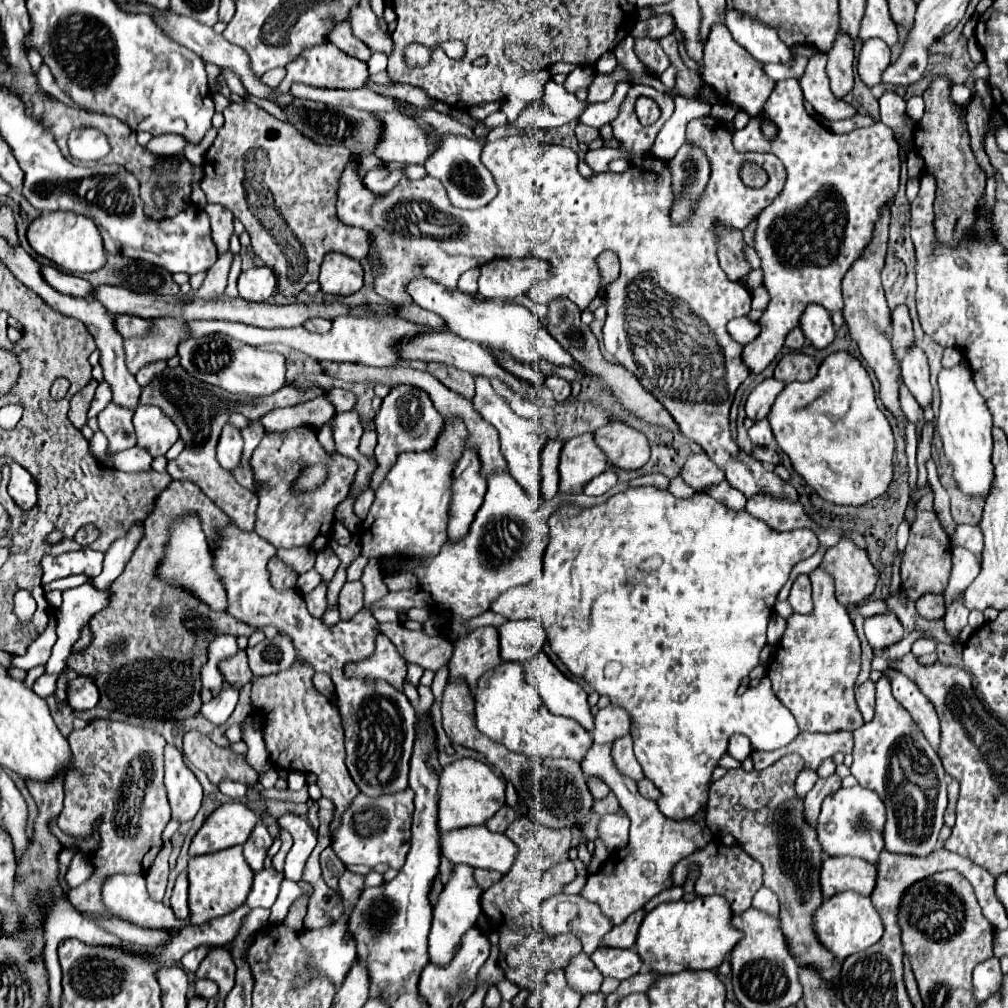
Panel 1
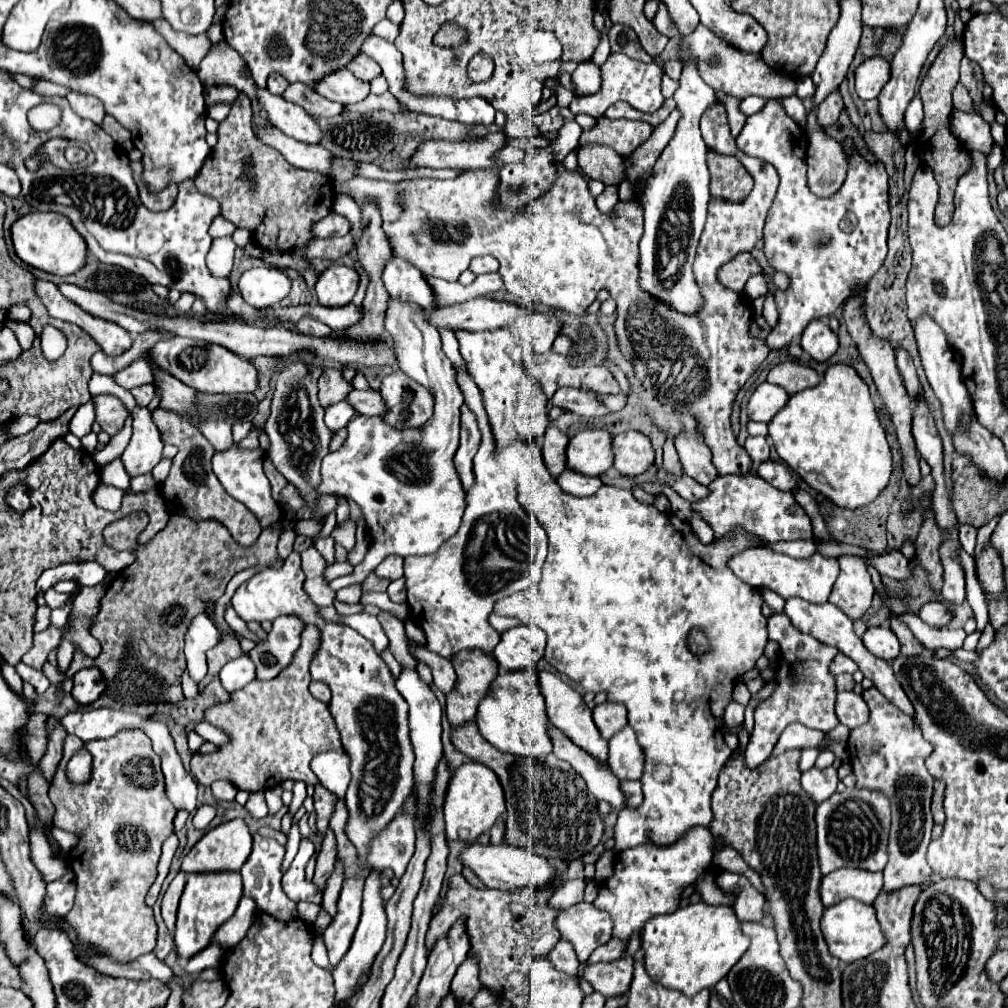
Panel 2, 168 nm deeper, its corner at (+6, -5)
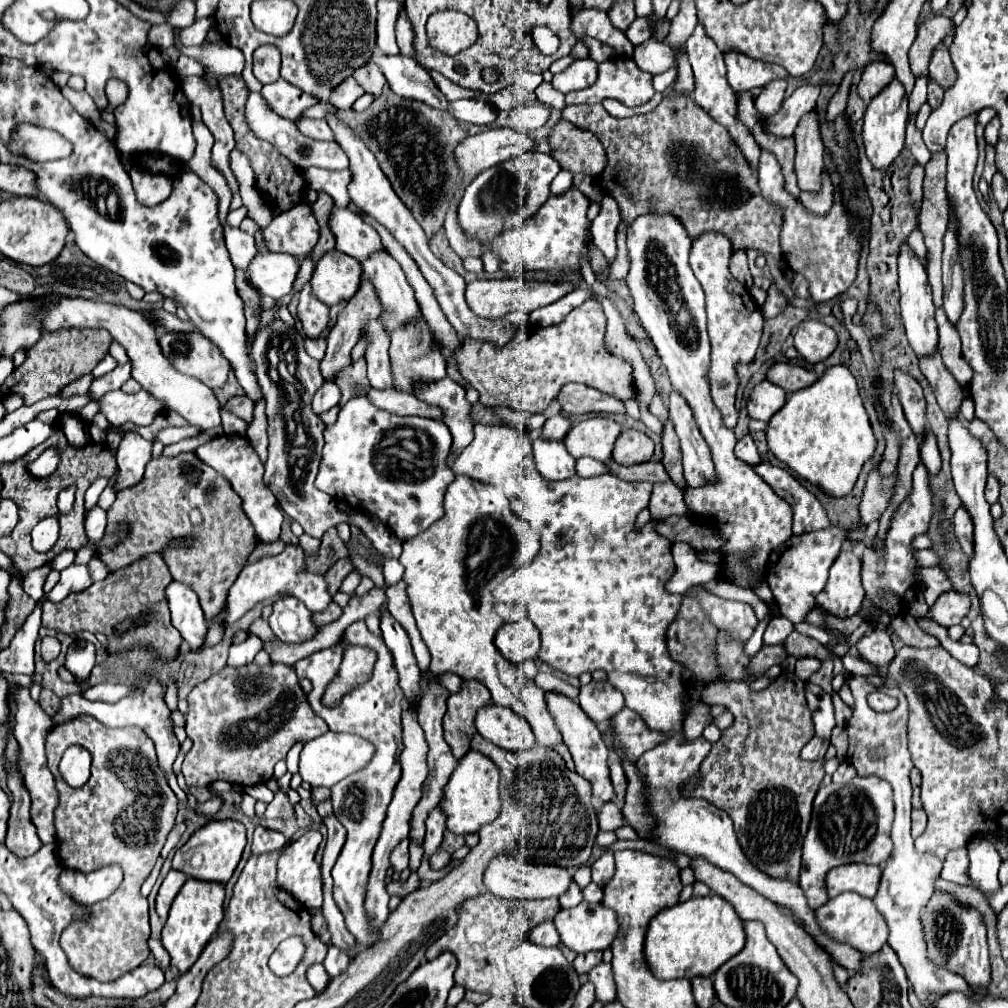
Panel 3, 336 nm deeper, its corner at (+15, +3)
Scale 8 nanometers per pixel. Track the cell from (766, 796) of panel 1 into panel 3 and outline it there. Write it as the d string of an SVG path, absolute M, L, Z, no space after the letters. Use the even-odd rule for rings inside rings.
M785 672L776 681L772 681L770 687L762 689L762 691L752 691L748 683L714 683L710 685L704 693L701 694L701 700L709 705L723 705L726 709L730 709L730 713L734 713L736 721L732 727L728 727L726 731L722 731L722 737L712 745L708 757L700 763L700 771L698 771L698 781L694 787L692 787L692 797L694 799L706 799L708 803L724 809L730 819L734 821L734 829L738 833L738 841L746 853L746 857L760 869L764 871L766 875L770 877L778 877L778 879L784 879L784 877L790 877L790 879L798 879L798 871L800 871L800 847L802 847L802 841L804 841L804 835L808 831L808 823L810 823L810 813L812 813L812 801L820 789L820 783L822 783L822 777L826 775L824 773L824 761L802 761L800 759L800 751L802 747L812 739L814 735L814 723L812 723L812 714L806 703L806 697L804 697L804 681L800 681L798 677L792 672Z

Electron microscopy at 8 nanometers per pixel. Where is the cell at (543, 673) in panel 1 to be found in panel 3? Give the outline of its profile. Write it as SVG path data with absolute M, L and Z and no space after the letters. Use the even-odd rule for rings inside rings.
M546 693L546 703L548 703L548 711L552 713L562 739L566 743L566 747L572 753L574 765L576 765L576 773L582 775L586 781L590 781L592 785L592 793L600 799L604 799L604 803L614 799L614 789L610 783L610 773L608 773L608 755L610 749L602 739L602 733L598 731L598 727L588 719L588 715L584 715L584 711L580 709L580 705L576 705L572 699L568 699L566 695L560 693Z

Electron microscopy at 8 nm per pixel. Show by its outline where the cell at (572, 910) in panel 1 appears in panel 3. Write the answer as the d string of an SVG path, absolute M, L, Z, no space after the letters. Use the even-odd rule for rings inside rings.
M582 901L572 909L560 909L554 917L560 941L574 953L606 951L618 935L616 911L602 903Z

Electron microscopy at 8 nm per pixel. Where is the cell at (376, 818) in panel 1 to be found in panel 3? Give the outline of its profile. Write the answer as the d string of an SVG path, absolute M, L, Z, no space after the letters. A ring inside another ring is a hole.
M404 839L404 843L400 843L392 855L390 855L390 863L394 867L396 873L402 873L406 867L408 867L408 841Z

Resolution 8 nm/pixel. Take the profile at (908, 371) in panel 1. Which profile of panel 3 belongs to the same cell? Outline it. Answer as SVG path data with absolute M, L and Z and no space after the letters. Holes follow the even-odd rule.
M930 431L924 437L924 441L920 443L920 457L930 475L936 475L940 471L940 453L936 447L936 437Z

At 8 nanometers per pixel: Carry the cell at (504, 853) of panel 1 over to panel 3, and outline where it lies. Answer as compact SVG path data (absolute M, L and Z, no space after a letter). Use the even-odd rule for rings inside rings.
M500 855L492 859L492 865L486 869L484 883L490 893L496 897L506 899L548 899L548 897L560 897L568 891L572 883L572 875L564 867L552 867L552 865L530 865L526 861L512 859L510 855Z

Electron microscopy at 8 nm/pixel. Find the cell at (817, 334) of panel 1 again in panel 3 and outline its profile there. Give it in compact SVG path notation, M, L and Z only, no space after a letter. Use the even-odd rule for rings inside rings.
M806 319L794 331L794 347L808 363L820 363L832 355L838 345L838 337L832 327Z

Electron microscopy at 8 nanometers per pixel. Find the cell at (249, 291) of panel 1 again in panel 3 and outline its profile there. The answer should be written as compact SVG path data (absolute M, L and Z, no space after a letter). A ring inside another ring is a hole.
M258 253L246 271L246 279L262 295L280 299L292 291L298 269L298 259L290 253Z

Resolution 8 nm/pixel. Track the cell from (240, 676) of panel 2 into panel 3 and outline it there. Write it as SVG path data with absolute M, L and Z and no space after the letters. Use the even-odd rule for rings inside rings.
M248 633L248 639L240 645L232 645L230 647L230 655L228 655L228 665L230 667L242 667L254 661L254 655L262 649L262 641L260 637L256 637L254 633Z

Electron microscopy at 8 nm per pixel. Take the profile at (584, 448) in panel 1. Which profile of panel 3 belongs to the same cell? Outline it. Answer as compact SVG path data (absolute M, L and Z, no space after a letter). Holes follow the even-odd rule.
M592 417L576 423L564 445L574 459L592 457L596 461L608 461L612 457L614 441L622 433L622 425L610 417Z

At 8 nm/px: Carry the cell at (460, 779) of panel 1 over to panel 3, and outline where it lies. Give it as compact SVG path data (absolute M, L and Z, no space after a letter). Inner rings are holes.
M468 751L460 761L458 767L454 769L448 785L444 787L444 813L448 815L448 831L468 835L468 833L478 833L484 825L492 823L502 807L500 799L500 771L494 765L492 759L478 751Z

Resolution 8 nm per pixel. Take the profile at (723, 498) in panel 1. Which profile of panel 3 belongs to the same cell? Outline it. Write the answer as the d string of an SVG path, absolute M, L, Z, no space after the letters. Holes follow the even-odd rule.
M608 461L606 463L608 473L622 479L622 481L648 481L648 483L658 483L658 481L670 481L666 469L662 463L656 461L648 461L648 463L640 463L640 465L618 465L616 461Z

